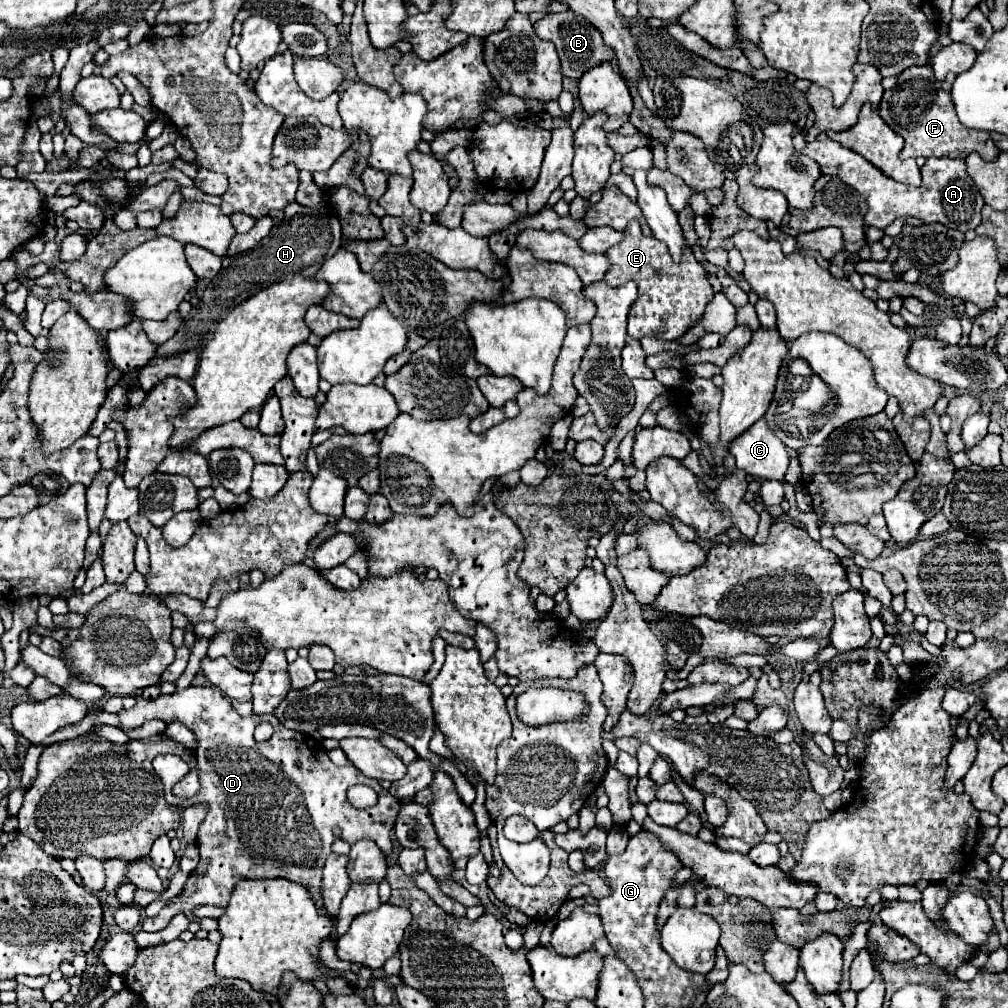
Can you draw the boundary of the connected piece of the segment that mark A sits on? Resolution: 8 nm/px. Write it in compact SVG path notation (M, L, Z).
M796 130L792 140L797 151L812 157L820 165L822 173L840 177L844 183L852 185L864 197L864 201L868 203L868 213L864 215L864 223L868 227L884 229L898 217L918 217L924 223L942 223L946 227L960 229L962 233L976 229L980 225L980 211L984 199L978 193L976 185L972 183L970 175L966 173L966 163L962 159L950 159L950 157L926 159L922 167L922 185L910 187L890 179L882 171L876 171L876 167L870 161L866 161L864 157L846 147L840 147L838 143L828 139L826 133L820 133L814 141L807 143L800 130Z

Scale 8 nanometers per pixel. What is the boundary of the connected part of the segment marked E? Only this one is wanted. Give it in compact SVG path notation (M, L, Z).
M636 220L624 229L624 239L618 245L610 247L604 255L610 261L610 269L604 277L606 283L620 285L632 279L638 285L638 299L632 303L628 313L628 335L634 339L678 339L702 317L706 303L714 297L708 275L694 259L688 245L684 245L682 259L680 263L676 263L664 243L660 243L656 237L644 237L640 223Z

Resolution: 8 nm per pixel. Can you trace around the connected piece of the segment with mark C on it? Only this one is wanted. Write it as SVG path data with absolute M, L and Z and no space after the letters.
M764 419L756 421L736 443L732 443L730 453L736 457L736 467L754 479L784 479L790 465L784 443L780 443Z

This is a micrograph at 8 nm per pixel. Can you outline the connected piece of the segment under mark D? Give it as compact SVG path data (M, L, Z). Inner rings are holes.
M186 687L172 695L160 695L156 699L140 697L132 709L116 713L120 727L128 730L141 726L148 719L182 721L190 731L198 735L198 775L200 793L194 799L182 801L172 795L172 787L188 773L188 767L174 765L174 761L154 759L154 771L164 785L164 799L168 805L192 807L206 805L208 813L198 829L198 867L190 873L184 891L172 899L156 917L142 921L144 931L162 931L176 913L190 913L198 905L226 907L234 885L246 877L280 877L292 883L304 885L314 891L314 903L322 907L320 899L320 867L330 855L330 845L336 841L334 829L342 831L342 841L356 843L356 839L372 839L378 843L384 855L394 851L390 829L400 809L400 801L390 795L388 789L376 779L364 777L354 765L336 767L328 759L328 751L322 743L314 745L310 735L286 729L272 713L242 717L216 687ZM268 721L274 727L274 735L258 743L254 729ZM370 781L370 787L378 793L376 807L356 809L346 801L350 785Z

